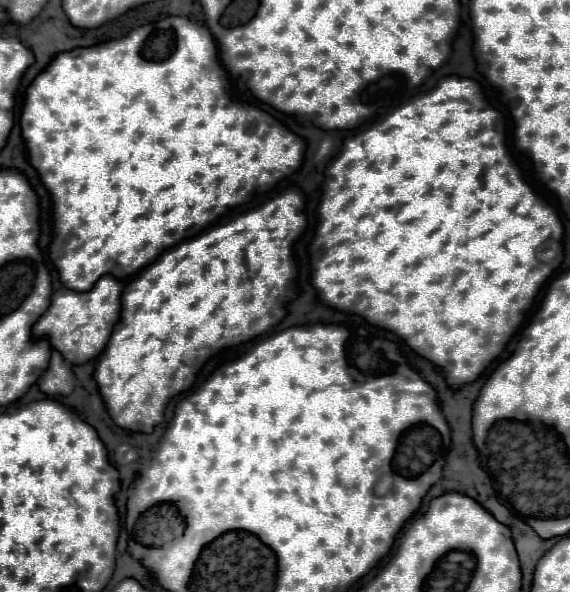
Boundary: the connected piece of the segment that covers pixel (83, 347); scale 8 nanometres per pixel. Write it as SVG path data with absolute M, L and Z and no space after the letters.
M100 277L98 285L94 285L94 289L86 293L60 289L52 297L52 305L48 307L48 311L34 325L34 335L50 337L52 347L58 349L70 363L86 363L98 357L104 351L110 333L120 319L122 289L124 285L116 277Z

